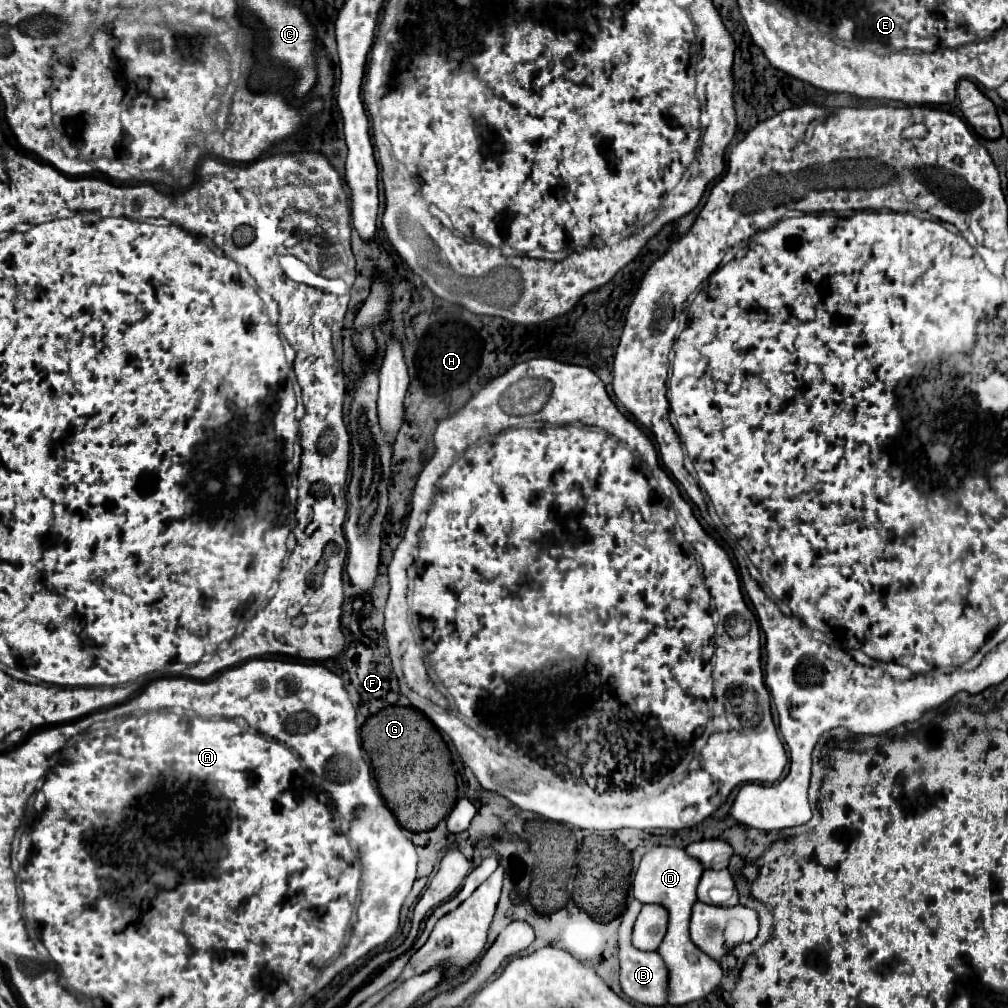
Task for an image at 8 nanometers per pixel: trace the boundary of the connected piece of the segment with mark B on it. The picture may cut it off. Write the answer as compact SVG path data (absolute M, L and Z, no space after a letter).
M632 900L624 914L620 916L622 924L620 924L620 984L622 990L628 998L640 1002L640 1004L648 1004L648 1006L664 1006L668 1004L668 968L664 964L664 960L660 960L660 954L656 952L644 952L632 946L632 928L634 922L638 918L638 910L642 908L642 904L638 900Z

